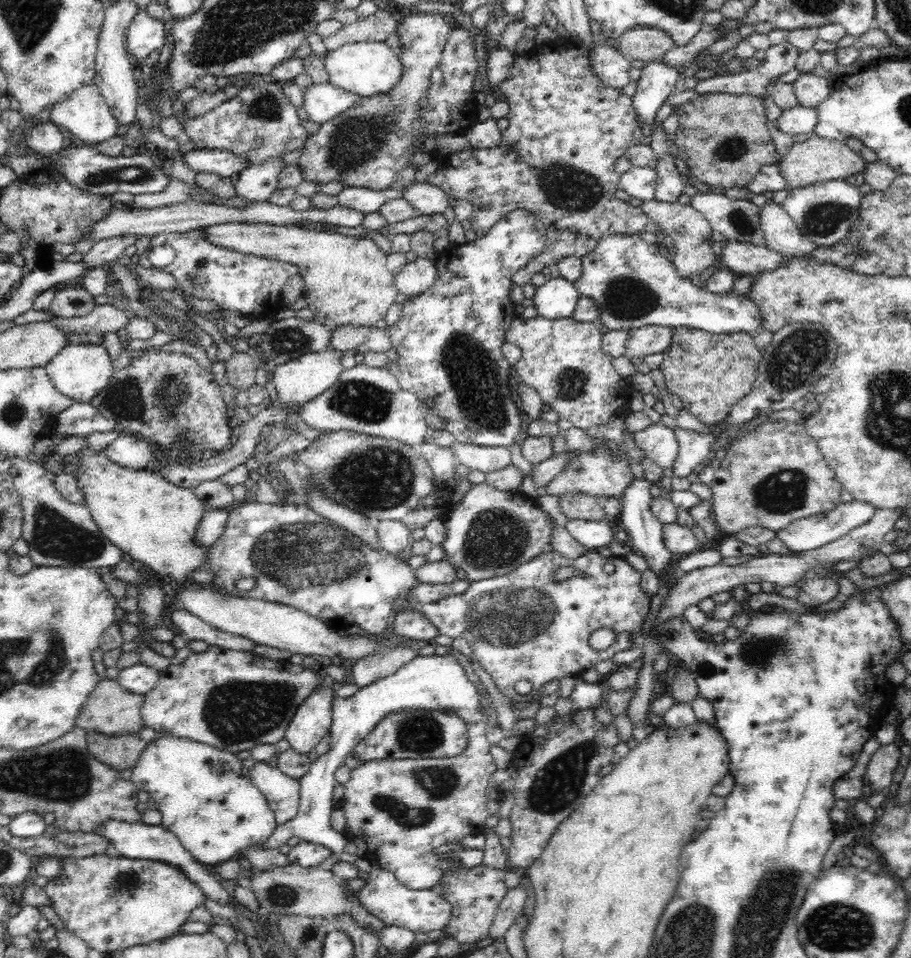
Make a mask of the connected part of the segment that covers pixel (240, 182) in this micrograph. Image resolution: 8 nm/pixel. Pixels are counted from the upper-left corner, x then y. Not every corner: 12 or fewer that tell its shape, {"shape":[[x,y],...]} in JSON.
{"shape":[[282,157],[249,165],[236,196],[264,202],[277,190]]}

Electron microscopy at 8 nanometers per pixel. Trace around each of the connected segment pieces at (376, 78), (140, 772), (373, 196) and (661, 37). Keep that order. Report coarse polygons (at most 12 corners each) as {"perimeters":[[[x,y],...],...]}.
{"perimeters":[[[385,42],[325,54],[329,82],[367,98],[391,91],[403,71]],[[146,744],[131,781],[194,860],[266,842],[278,821],[237,753]],[[344,187],[339,206],[371,214],[405,190]],[[634,26],[614,41],[635,64],[674,48],[666,31]]]}

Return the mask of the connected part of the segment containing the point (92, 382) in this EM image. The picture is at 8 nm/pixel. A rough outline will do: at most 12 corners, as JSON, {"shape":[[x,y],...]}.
{"shape":[[65,346],[45,369],[59,394],[88,402],[116,371],[106,346]]}

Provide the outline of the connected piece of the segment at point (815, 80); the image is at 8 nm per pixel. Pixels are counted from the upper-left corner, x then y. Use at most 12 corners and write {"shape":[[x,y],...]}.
{"shape":[[804,73],[792,85],[800,107],[817,108],[832,83]]}

